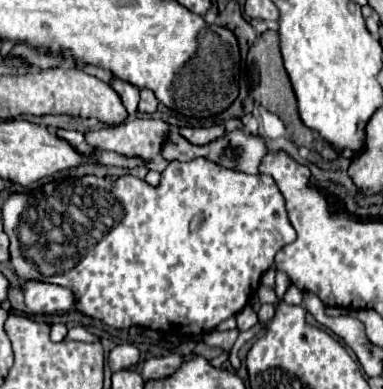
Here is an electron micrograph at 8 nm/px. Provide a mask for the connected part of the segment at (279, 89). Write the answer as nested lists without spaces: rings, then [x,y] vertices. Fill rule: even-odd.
[[[266,31],[258,37],[258,41],[250,47],[250,53],[260,69],[260,87],[258,87],[258,103],[268,109],[270,113],[278,115],[288,133],[290,133],[290,139],[296,143],[296,145],[304,145],[304,147],[310,147],[310,149],[320,149],[324,147],[324,141],[312,131],[308,129],[302,119],[298,117],[298,107],[296,107],[296,97],[294,97],[294,91],[292,91],[292,85],[290,85],[290,79],[288,79],[288,73],[282,65],[282,55],[280,55],[280,45],[278,45],[278,33],[276,31]]]

